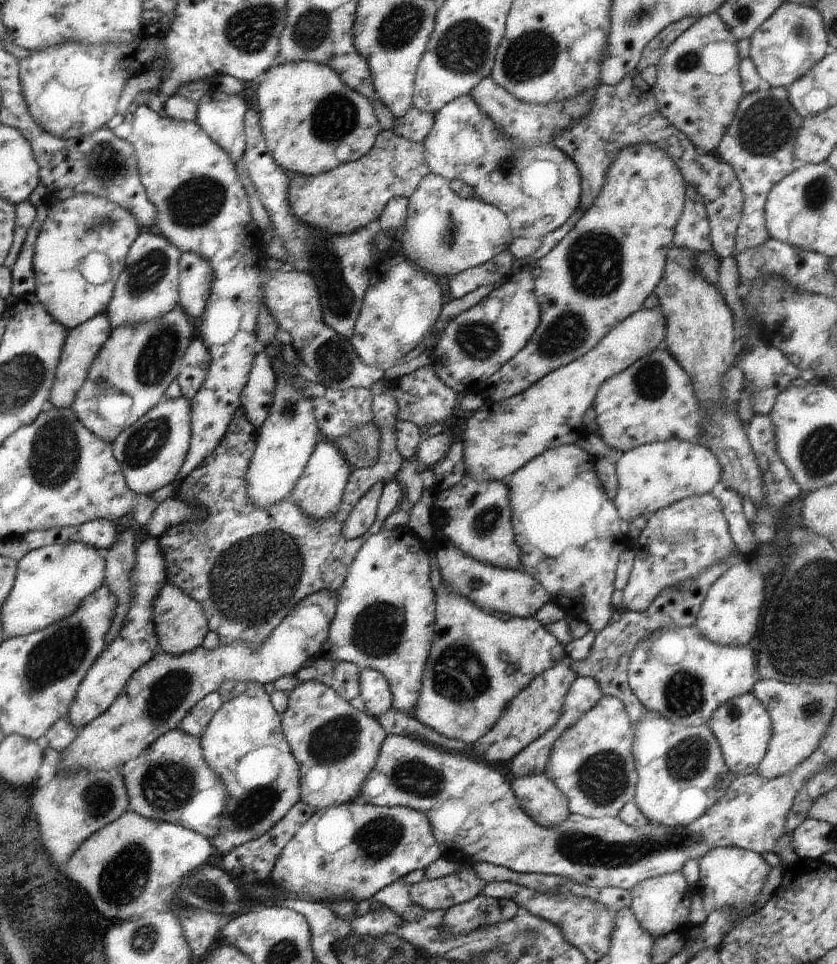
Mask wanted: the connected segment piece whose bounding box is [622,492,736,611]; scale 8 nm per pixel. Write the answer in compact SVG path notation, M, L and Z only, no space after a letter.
M711 492L679 500L647 517L646 528L638 537L634 564L627 585L622 589L624 607L628 611L643 611L665 588L697 577L705 568L730 558L736 551L721 502Z

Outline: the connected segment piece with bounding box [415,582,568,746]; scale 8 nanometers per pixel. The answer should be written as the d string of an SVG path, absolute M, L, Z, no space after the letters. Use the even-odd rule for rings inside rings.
M442 582L438 592L435 593L435 617L436 628L431 642L431 649L429 650L429 657L427 658L424 670L422 673L422 688L418 697L418 702L415 708L415 718L418 719L423 725L426 725L432 733L438 733L446 738L465 742L467 745L473 745L480 737L488 734L494 728L497 720L502 716L504 709L509 705L509 702L519 693L522 692L537 676L540 676L544 671L551 669L559 662L564 662L567 659L565 654L565 646L562 645L552 635L543 624L540 624L534 617L522 618L511 617L508 621L501 620L494 617L494 615L482 610L478 605L472 601L456 595L451 592Z

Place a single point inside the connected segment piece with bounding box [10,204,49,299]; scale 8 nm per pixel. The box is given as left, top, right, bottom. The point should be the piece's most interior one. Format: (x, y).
(22, 273)

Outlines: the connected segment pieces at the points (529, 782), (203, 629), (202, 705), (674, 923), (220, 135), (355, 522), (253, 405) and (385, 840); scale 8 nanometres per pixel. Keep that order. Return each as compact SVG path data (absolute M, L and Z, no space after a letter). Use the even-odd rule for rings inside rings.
M546 775L509 778L520 808L537 825L555 827L573 816L569 811L568 799Z
M164 583L153 600L152 620L159 640L159 650L168 655L180 656L202 647L208 634L208 623L200 603L172 583Z
M218 691L204 696L180 721L178 729L198 738L201 732L208 726L210 719L216 714L216 711L223 705L220 696Z
M682 872L646 879L631 888L631 909L638 924L652 938L663 937L673 930L682 929L691 911L692 889Z
M212 89L197 102L195 123L219 144L236 164L245 149L244 117L246 98Z
M383 482L372 485L348 515L342 527L343 535L347 539L355 539L362 535L368 536L368 530L377 517L377 506L383 492L383 486Z
M268 349L255 354L252 370L240 395L246 418L255 428L262 426L273 403L277 376L271 360Z
M359 801L327 806L317 810L282 848L269 883L290 897L321 902L328 901L330 897L346 897L357 904L395 883L402 876L414 870L425 869L442 857L431 826L424 813L410 807L379 807Z

